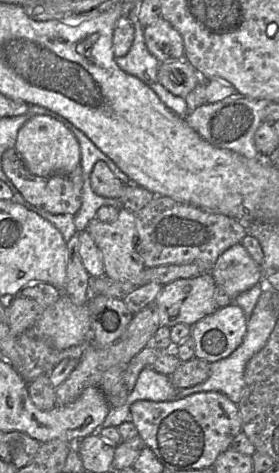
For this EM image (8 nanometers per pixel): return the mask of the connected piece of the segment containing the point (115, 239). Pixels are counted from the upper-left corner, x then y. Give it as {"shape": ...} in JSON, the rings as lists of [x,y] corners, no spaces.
{"shape":[[[122,208],[118,219],[112,223],[95,218],[90,221],[87,231],[101,252],[107,277],[127,281],[146,268],[136,250],[134,212]]]}

